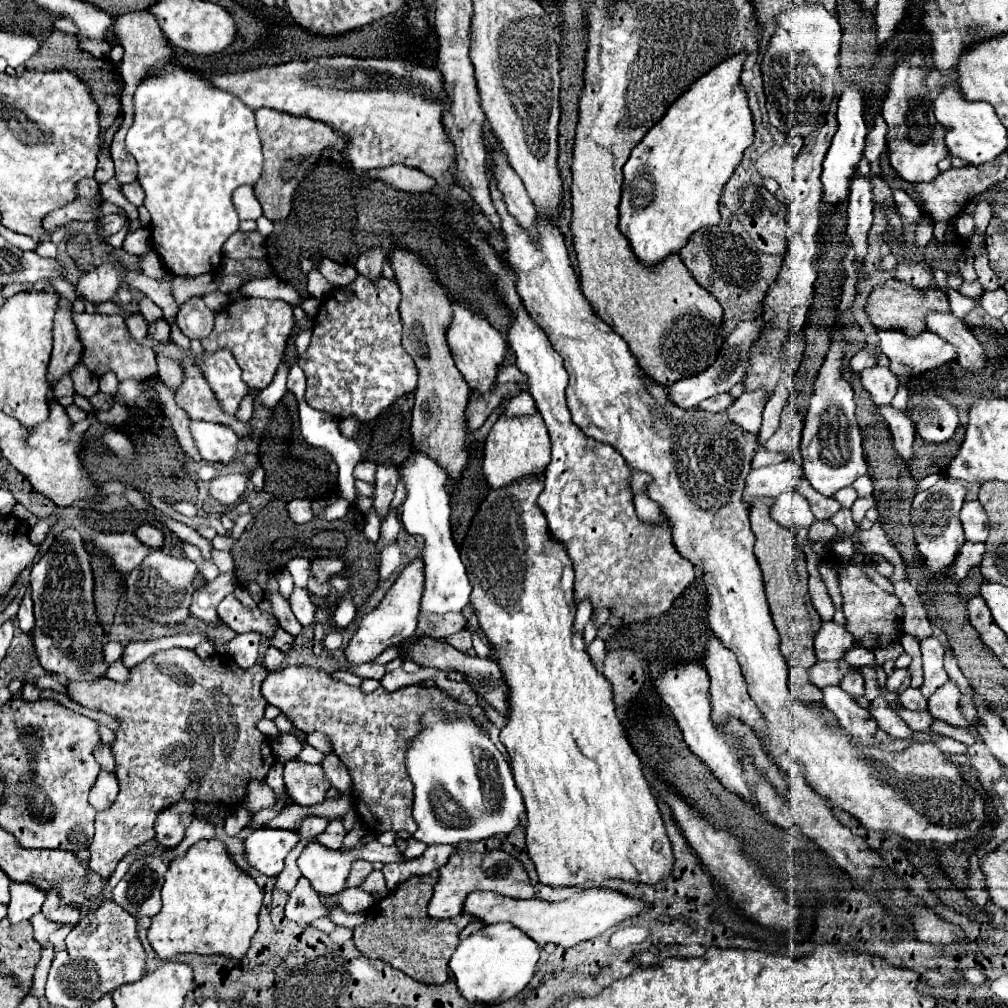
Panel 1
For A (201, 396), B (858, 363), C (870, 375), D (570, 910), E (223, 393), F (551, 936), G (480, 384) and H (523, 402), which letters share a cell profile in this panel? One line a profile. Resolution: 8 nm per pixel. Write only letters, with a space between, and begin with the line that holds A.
A
B
C
D F
E
G
H

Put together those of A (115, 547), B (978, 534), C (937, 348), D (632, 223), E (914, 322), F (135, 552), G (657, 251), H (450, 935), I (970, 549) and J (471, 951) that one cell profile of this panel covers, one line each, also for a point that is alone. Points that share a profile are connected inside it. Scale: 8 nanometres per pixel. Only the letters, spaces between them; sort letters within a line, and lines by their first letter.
A F
B
C
D G
E
H
I
J

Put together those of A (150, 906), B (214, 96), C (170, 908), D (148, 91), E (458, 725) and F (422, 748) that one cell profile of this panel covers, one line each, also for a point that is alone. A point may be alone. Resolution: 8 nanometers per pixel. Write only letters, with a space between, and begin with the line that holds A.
A
B D
C
E F

